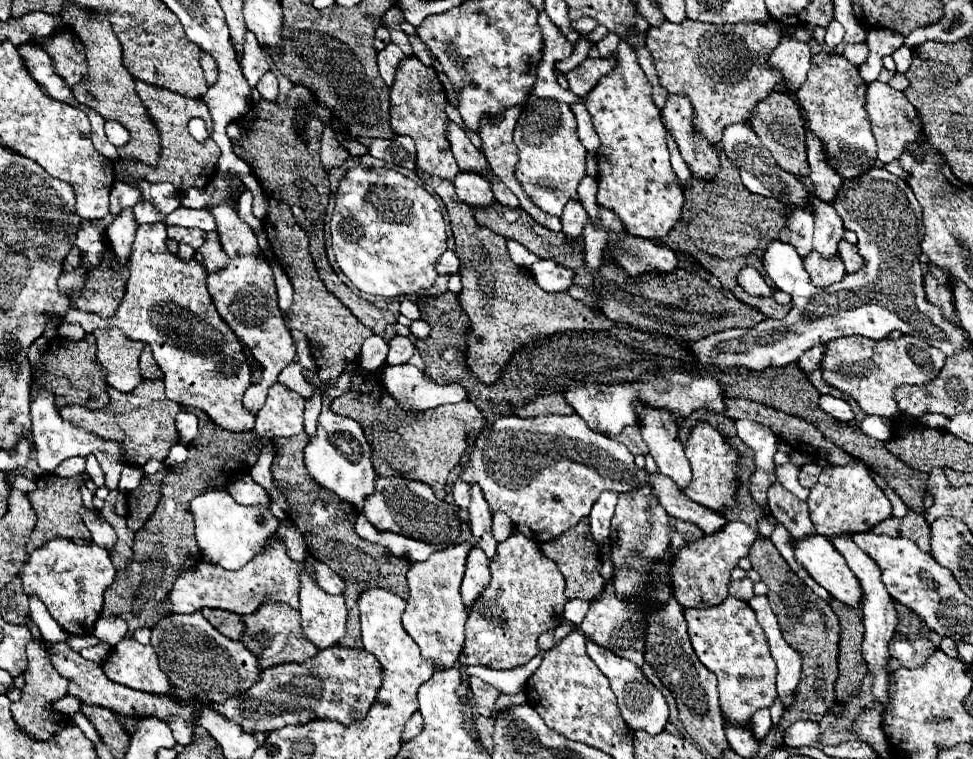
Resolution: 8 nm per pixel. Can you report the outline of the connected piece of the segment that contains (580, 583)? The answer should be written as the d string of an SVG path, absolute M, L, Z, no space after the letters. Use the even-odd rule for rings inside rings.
M581 520L577 526L569 528L567 532L563 532L563 536L557 536L555 540L543 542L539 544L541 552L545 556L549 556L561 570L561 574L565 576L565 596L567 598L583 598L583 600L593 600L595 596L599 596L599 592L603 590L603 578L599 574L601 570L601 560L599 560L599 550L593 542L593 536L589 532L589 522Z

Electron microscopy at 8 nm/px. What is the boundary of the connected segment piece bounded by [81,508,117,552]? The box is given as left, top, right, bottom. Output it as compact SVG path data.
M81 508L81 516L83 516L83 520L85 520L85 524L87 524L89 532L91 532L93 542L99 544L103 550L111 552L113 546L115 546L115 542L117 542L117 534L115 534L115 530L113 530L103 518L97 520L91 512L85 512L83 508Z

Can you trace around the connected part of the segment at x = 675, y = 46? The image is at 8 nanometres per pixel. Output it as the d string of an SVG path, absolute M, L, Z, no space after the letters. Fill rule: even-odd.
M663 20L659 26L651 26L647 32L647 50L653 56L653 64L659 76L659 84L667 92L687 94L695 110L695 126L699 126L699 136L707 136L709 144L719 144L723 128L733 122L747 122L755 104L769 96L769 92L779 90L781 76L767 66L767 56L779 44L779 22L769 22L769 26L759 24L703 24L695 20L683 20L679 24Z

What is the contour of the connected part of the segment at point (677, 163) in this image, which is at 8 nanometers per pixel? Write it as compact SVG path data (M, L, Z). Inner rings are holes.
M668 130L666 132L666 141L670 153L670 162L672 168L679 178L680 182L683 182L685 186L688 186L692 176L691 171L689 170L685 161L682 159L676 142Z

